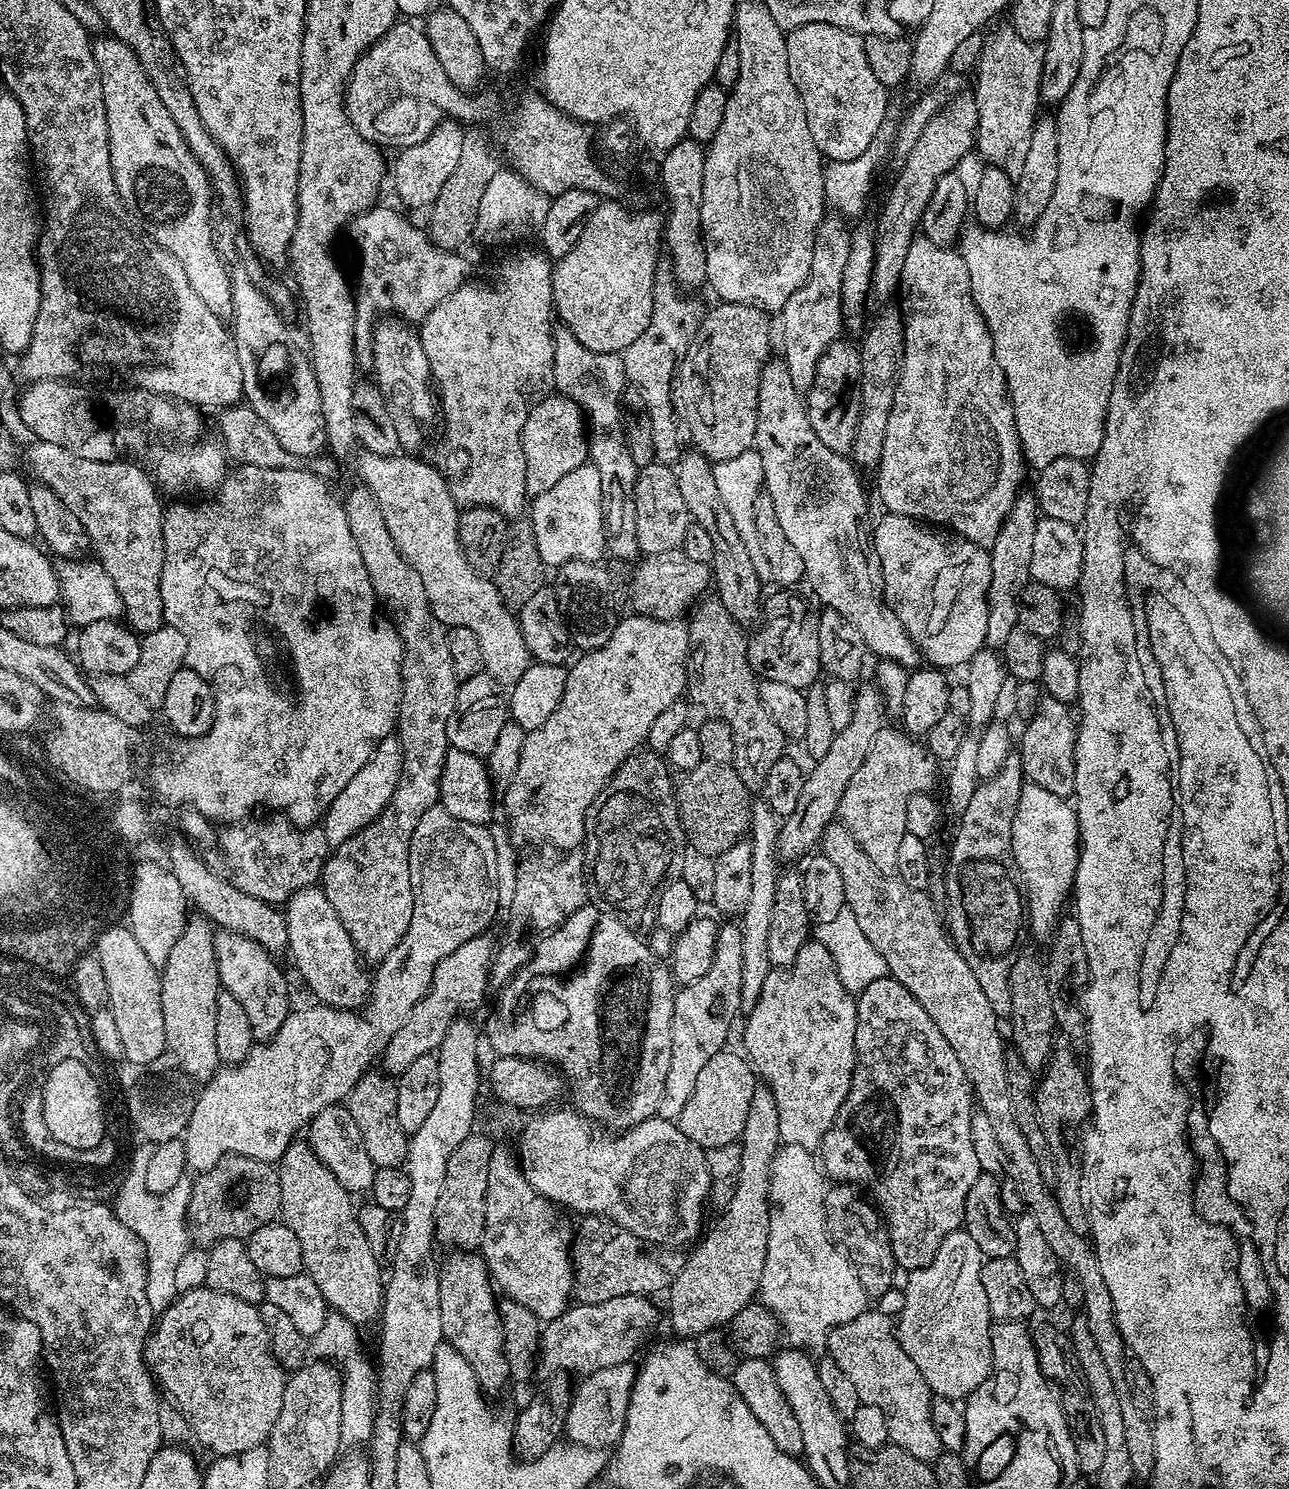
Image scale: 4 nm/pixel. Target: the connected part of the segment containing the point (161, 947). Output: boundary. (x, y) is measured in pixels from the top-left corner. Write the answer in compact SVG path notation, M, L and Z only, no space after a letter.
M140 864L131 869L131 896L128 898L126 911L127 928L132 931L134 938L138 938L138 946L142 946L146 958L150 958L150 962L157 966L163 966L166 958L170 958L174 942L180 937L190 919L190 905L184 898L182 886L178 886L178 878L174 878L171 867L161 864Z

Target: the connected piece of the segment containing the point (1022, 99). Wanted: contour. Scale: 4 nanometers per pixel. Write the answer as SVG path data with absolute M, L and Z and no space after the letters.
M1004 26L996 37L985 43L978 67L975 69L976 92L974 99L978 110L975 151L991 167L1000 168L1007 176L1022 174L1022 165L1030 146L1030 134L1038 119L1040 79L1044 53L1026 38L1018 38L1011 26Z

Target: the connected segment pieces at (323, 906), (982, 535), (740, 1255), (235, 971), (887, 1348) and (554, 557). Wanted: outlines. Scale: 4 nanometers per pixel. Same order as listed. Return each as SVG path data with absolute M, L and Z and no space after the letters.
M323 887L298 890L286 902L286 915L286 952L287 955L292 955L305 986L316 995L313 997L332 1008L363 1009L370 995L370 976L369 973L364 973L365 965L356 953L350 934L346 934L346 926L342 926L334 906L330 906L330 898L326 898Z
M917 234L910 242L910 251L906 253L906 266L902 270L900 279L903 287L908 287L908 312L906 308L903 313L906 354L902 362L902 374L898 378L898 386L894 394L894 406L890 410L890 422L886 422L886 442L882 442L882 458L878 465L880 477L876 480L877 486L880 487L880 500L888 507L885 509L889 513L910 516L914 520L927 522L932 526L947 526L957 536L964 536L970 542L981 546L990 546L1010 506L1014 506L1022 488L1020 483L1024 480L1024 468L1026 469L1024 449L1020 447L1020 435L1016 429L1014 410L1008 397L1008 383L1004 380L1002 366L998 366L998 358L994 358L990 330L972 297L970 274L966 274L966 262L962 262L959 251L934 246L930 238Z
M763 1082L756 1085L738 1143L740 1146L738 1186L734 1186L734 1194L723 1205L724 1213L717 1218L716 1225L709 1232L707 1229L703 1233L702 1239L691 1249L692 1253L689 1251L685 1255L682 1271L678 1274L678 1278L674 1278L671 1288L666 1292L668 1316L672 1319L673 1330L680 1335L677 1336L680 1338L695 1338L705 1334L706 1331L723 1329L734 1318L734 1314L738 1314L738 1310L742 1310L757 1299L760 1290L762 1266L766 1266L766 1238L770 1234L768 1209L770 1174L774 1158L782 1147L778 1130L778 1102L774 1102L774 1094Z
M220 930L215 933L214 939L221 989L238 998L254 1030L256 1041L272 1040L281 1029L282 1022L286 1022L290 1011L288 980L283 970L272 961L275 960L273 953L267 952L261 944L242 934Z
M866 1310L858 1314L854 1322L839 1324L832 1330L828 1335L826 1352L834 1358L834 1362L838 1362L838 1366L842 1366L844 1373L850 1377L850 1382L854 1382L854 1390L858 1390L860 1402L878 1406L878 1410L886 1418L886 1430L891 1443L906 1450L906 1454L914 1454L914 1458L919 1460L935 1462L940 1457L942 1449L938 1434L934 1430L934 1422L930 1422L930 1406L934 1393L926 1378L922 1378L922 1370L918 1370L918 1366L910 1362L906 1350L902 1350L893 1317L884 1316L879 1310Z
M590 462L578 466L578 470L570 470L566 478L554 482L550 490L531 501L530 512L531 508L534 538L545 566L559 566L571 560L599 561L600 555L605 555L602 478L598 478L598 470Z

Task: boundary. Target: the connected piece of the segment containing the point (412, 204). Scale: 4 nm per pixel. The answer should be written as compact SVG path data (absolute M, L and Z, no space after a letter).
M449 119L443 120L418 146L399 149L396 169L391 169L390 184L396 187L396 196L405 204L403 207L427 209L442 194L442 186L446 186L446 178L454 174L454 166L458 166L458 157L462 155L462 142L466 132L459 123Z

